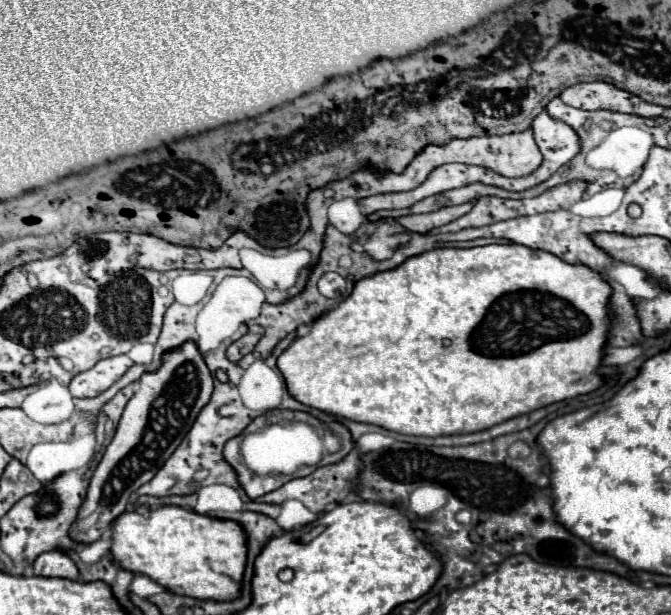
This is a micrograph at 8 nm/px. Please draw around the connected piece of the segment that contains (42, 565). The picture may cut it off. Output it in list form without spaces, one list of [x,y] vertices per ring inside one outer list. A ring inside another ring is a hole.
[[[44,552],[34,562],[34,574],[36,576],[48,576],[48,578],[68,578],[68,580],[80,580],[80,572],[72,558],[64,552]]]

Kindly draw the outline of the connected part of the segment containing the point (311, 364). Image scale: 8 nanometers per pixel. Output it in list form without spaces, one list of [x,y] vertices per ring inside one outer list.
[[[490,244],[482,248],[440,248],[430,250],[420,256],[408,258],[402,266],[386,272],[378,272],[374,276],[362,278],[354,284],[352,294],[342,300],[336,308],[324,312],[310,328],[310,332],[302,338],[296,338],[276,360],[278,370],[284,376],[288,394],[302,402],[304,406],[316,408],[320,412],[374,424],[398,434],[412,434],[412,436],[448,436],[448,434],[470,434],[488,430],[500,422],[510,418],[528,414],[532,410],[544,408],[548,404],[574,398],[580,394],[588,394],[602,384],[602,376],[596,374],[602,358],[606,328],[608,328],[608,298],[612,288],[604,282],[596,272],[588,266],[572,266],[562,262],[560,258],[542,252],[542,250],[528,250],[520,244]]]

